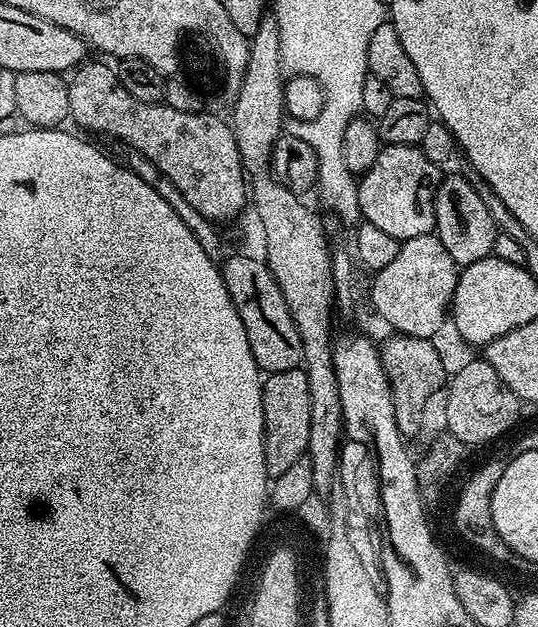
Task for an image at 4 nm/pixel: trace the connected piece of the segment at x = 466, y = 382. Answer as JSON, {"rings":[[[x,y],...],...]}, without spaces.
{"rings":[[[485,359],[470,361],[467,365],[460,366],[458,374],[449,378],[445,393],[445,428],[469,447],[486,445],[489,441],[504,436],[518,417],[519,397],[500,379],[495,368]]]}

